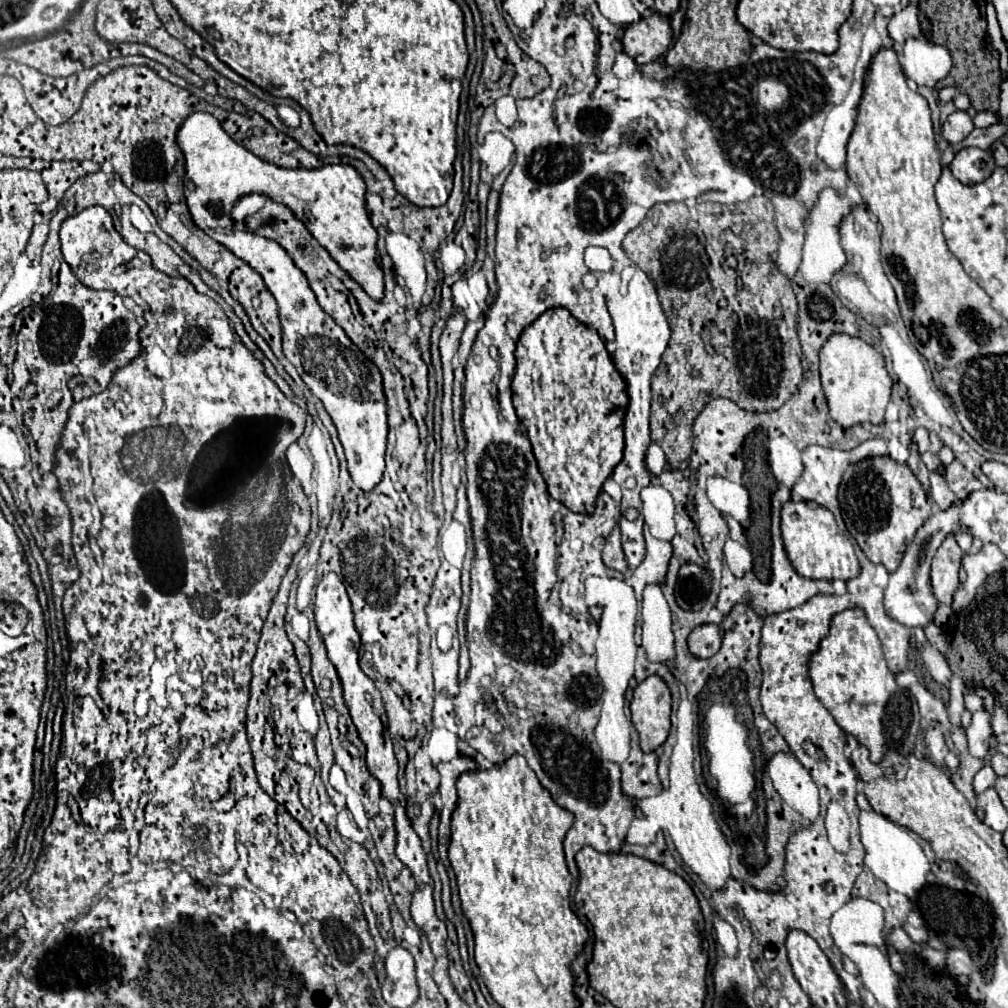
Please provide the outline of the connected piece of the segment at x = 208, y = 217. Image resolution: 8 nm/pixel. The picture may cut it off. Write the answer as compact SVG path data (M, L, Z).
M194 112L184 122L184 126L178 130L178 144L180 144L184 158L186 158L184 192L186 192L186 202L188 202L194 224L200 230L204 230L212 240L220 242L230 252L234 252L238 258L248 262L264 278L268 290L274 294L278 308L280 308L280 322L282 322L282 330L284 330L284 356L296 366L304 384L310 388L310 392L314 396L318 396L322 400L326 412L332 416L332 422L338 428L338 438L340 438L344 452L346 452L346 458L348 458L348 470L350 470L354 484L364 492L372 490L384 476L384 468L386 468L384 452L386 452L386 440L388 440L388 404L386 404L386 396L382 390L382 376L380 376L378 366L372 364L370 360L366 360L364 354L358 350L358 346L334 322L334 318L328 316L318 306L318 300L316 300L304 272L300 268L296 268L296 264L292 262L288 252L282 246L278 246L274 240L254 236L252 232L236 230L234 220L230 218L234 204L244 194L258 192L258 194L272 198L274 202L286 204L296 216L306 220L306 226L312 232L312 236L330 252L330 256L342 266L342 270L346 270L366 290L366 294L370 298L382 300L384 298L384 272L376 260L378 258L378 250L376 250L378 232L374 226L352 226L352 210L366 208L366 204L364 204L366 184L364 184L362 176L352 166L344 166L344 164L324 166L324 168L316 168L316 170L304 170L304 168L292 170L292 168L280 168L276 164L264 162L258 156L254 156L252 152L248 152L244 146L236 144L224 132L220 122L212 114L206 114L206 112Z

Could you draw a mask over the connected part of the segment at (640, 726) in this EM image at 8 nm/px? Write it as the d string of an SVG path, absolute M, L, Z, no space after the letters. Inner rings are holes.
M648 676L634 690L630 702L632 724L640 734L640 748L648 754L662 746L670 732L672 696L662 678Z

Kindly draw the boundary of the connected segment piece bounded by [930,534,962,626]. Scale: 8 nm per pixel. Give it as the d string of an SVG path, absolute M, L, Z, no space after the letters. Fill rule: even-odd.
M950 534L942 546L938 548L934 562L932 562L932 590L938 598L938 612L936 612L936 626L946 624L948 616L952 614L952 594L958 586L958 558L962 558L962 550L956 544L954 536Z

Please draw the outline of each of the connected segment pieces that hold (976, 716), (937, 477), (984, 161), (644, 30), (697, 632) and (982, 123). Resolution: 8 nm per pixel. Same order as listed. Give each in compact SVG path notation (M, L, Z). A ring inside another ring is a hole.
M976 710L972 714L972 722L966 728L966 736L968 736L970 754L976 758L984 758L992 738L992 718L986 710Z
M938 472L930 474L930 496L940 510L948 510L956 502L956 494L948 488L944 476Z
M962 148L950 164L954 178L958 178L962 184L984 182L986 178L990 178L994 168L996 162L992 154L980 148Z
M652 14L624 30L624 52L636 60L636 64L648 64L666 54L672 42L672 28L666 18Z
M702 624L692 630L688 636L688 648L698 658L714 656L722 646L722 632L718 624Z
M978 112L974 118L974 126L976 128L988 128L992 124L998 122L998 116L994 112Z

